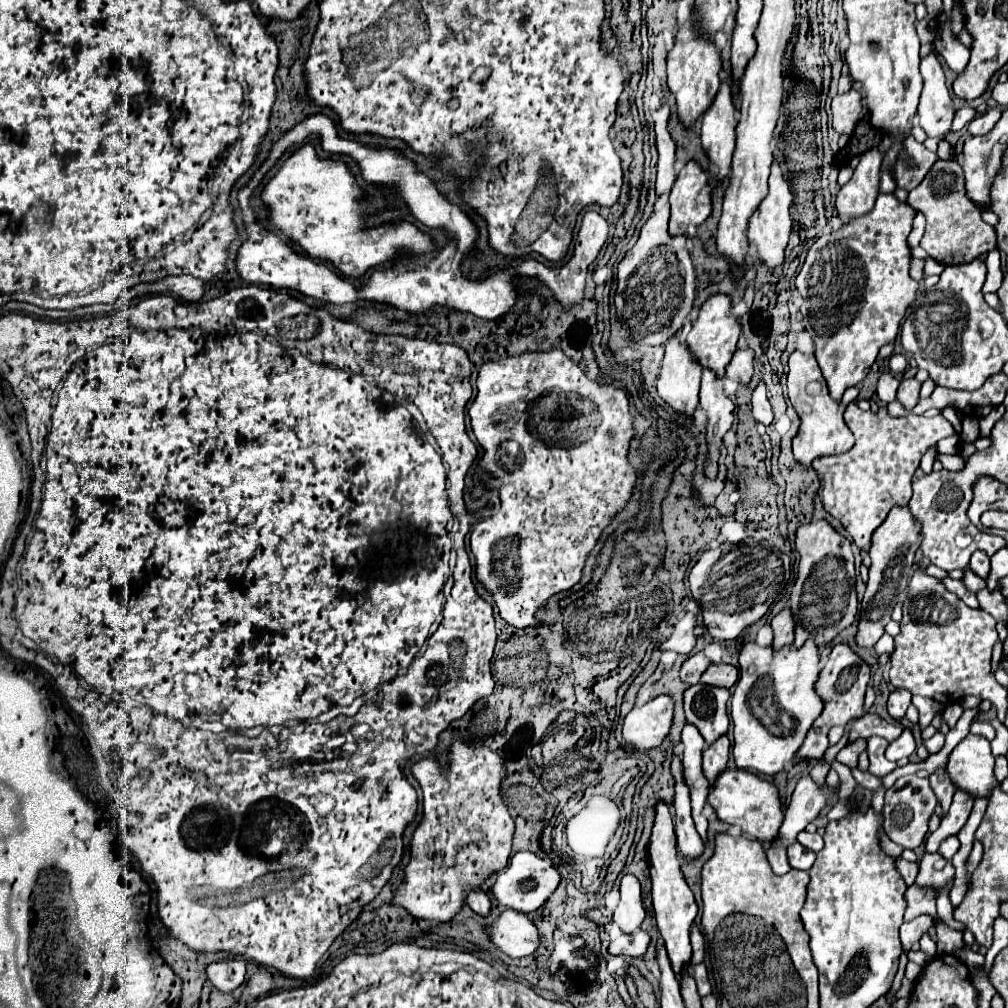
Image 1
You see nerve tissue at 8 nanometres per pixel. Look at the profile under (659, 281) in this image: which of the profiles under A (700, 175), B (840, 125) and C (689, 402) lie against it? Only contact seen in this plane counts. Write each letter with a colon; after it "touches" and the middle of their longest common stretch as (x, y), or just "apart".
A: touches (676, 234)
B: apart
C: touches (668, 338)

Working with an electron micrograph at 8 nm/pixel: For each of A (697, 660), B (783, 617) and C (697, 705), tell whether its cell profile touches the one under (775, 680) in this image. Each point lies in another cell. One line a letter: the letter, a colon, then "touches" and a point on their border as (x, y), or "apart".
A: apart
B: touches (781, 647)
C: touches (729, 716)

